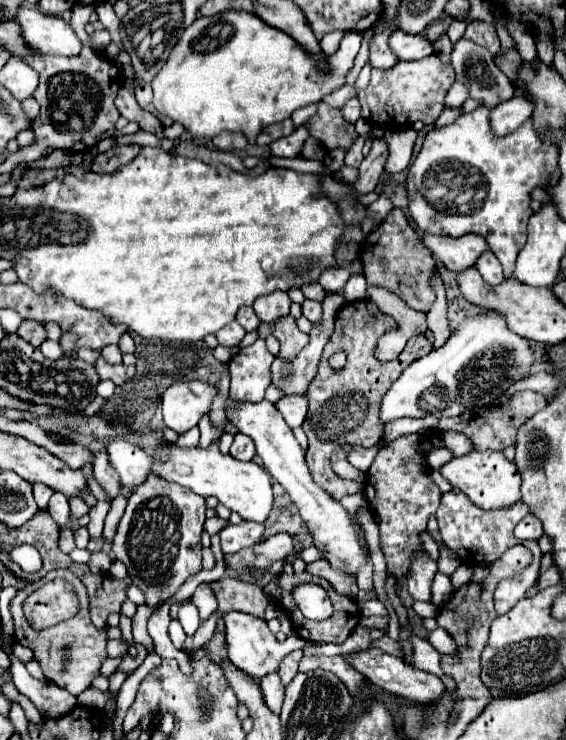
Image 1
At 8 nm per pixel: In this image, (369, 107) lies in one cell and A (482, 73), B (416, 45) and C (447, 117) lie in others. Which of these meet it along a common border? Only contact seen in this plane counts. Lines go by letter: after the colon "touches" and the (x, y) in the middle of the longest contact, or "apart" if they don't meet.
A: touches (453, 70)
B: touches (416, 59)
C: touches (437, 117)

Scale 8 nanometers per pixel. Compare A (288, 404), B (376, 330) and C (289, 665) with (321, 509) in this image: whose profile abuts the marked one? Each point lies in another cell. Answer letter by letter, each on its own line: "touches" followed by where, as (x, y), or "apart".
A: touches (283, 416)
B: touches (315, 482)
C: apart

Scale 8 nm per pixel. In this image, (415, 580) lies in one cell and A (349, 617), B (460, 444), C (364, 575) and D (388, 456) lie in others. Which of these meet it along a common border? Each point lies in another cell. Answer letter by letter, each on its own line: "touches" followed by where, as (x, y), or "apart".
A: apart
B: apart
C: apart
D: touches (411, 563)

